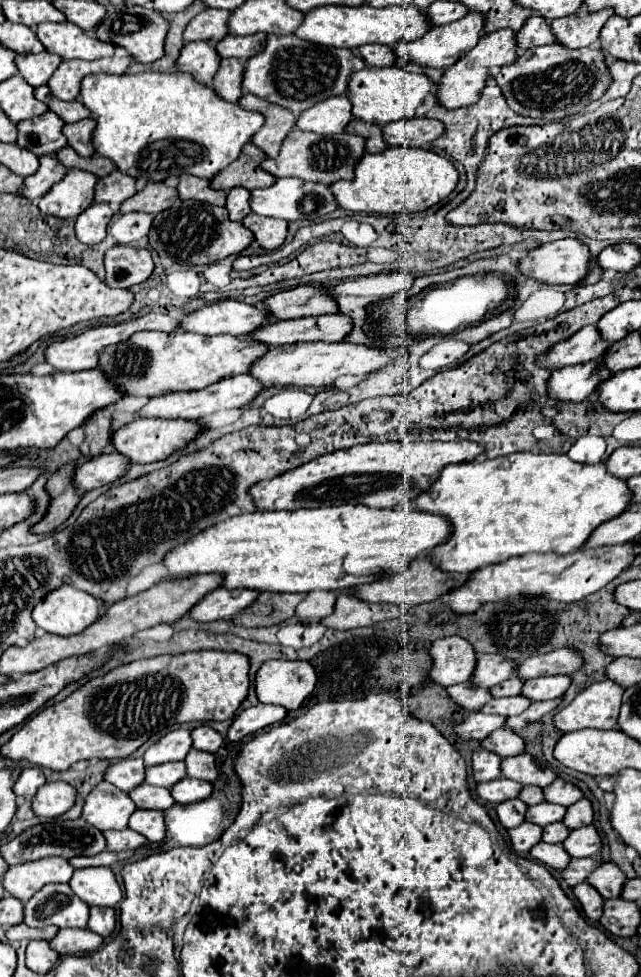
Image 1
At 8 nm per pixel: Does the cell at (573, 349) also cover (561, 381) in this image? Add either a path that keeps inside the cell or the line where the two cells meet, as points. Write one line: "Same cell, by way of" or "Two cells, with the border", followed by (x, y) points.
Two cells, with the border (553, 370), (557, 370), (558, 368), (565, 368), (568, 366), (577, 366), (578, 364), (586, 364), (586, 362), (602, 359)

